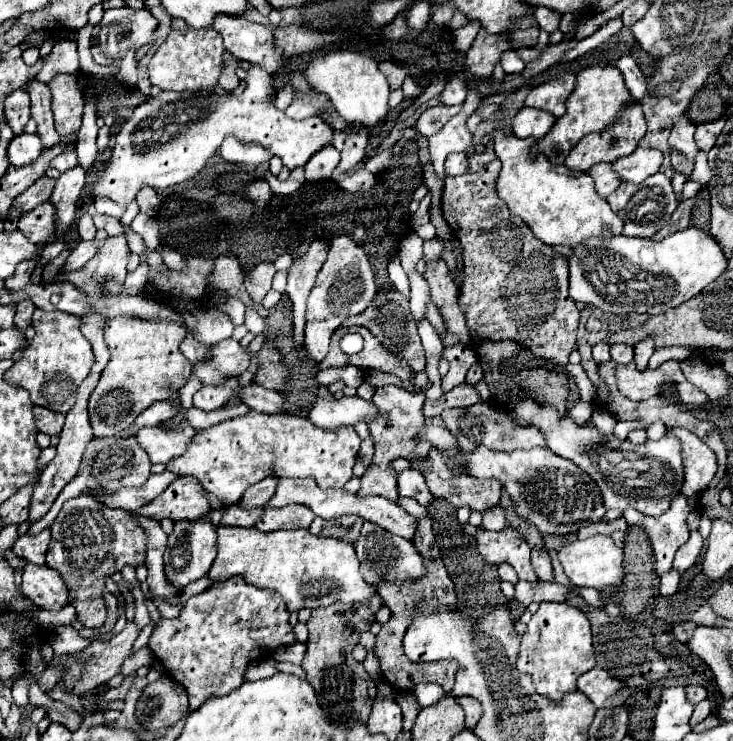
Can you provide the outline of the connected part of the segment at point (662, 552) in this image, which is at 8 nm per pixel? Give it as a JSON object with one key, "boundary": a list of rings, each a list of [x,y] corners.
{"boundary":[[[677,495],[673,499],[669,511],[663,513],[661,517],[645,517],[643,513],[639,513],[635,509],[623,511],[623,517],[629,525],[641,527],[643,531],[647,531],[647,537],[649,537],[649,543],[653,549],[653,557],[655,557],[657,575],[671,571],[671,563],[673,563],[677,549],[683,543],[687,543],[689,529],[685,525],[685,519],[687,519],[689,511],[691,509],[687,505],[685,495]]]}

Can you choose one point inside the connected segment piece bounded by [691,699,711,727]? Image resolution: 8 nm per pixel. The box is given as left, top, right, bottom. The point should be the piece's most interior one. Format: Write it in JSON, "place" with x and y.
{"place":[702,709]}

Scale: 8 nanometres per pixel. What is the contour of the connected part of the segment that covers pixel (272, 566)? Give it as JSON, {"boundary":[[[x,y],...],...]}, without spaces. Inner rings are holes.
{"boundary":[[[217,527],[217,557],[209,577],[213,581],[225,581],[243,575],[251,585],[275,589],[289,611],[299,611],[303,607],[329,607],[335,601],[371,601],[377,589],[363,579],[359,565],[353,543],[335,537],[319,537],[309,529],[261,533],[255,527]]]}

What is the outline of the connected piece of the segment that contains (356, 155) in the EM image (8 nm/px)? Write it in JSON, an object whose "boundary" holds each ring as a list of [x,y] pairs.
{"boundary":[[[349,125],[345,131],[335,131],[333,147],[339,149],[339,153],[341,153],[341,163],[337,167],[339,171],[347,171],[347,169],[355,167],[365,157],[367,129]]]}

